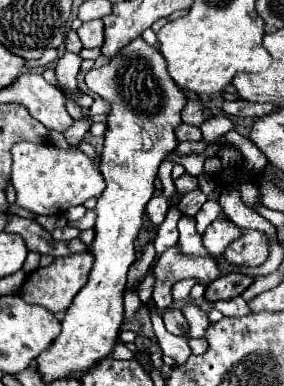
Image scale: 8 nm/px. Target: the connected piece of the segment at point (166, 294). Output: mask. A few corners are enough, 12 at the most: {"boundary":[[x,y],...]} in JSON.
{"boundary":[[165,250],[155,266],[153,300],[173,304],[183,278],[211,284],[221,276],[213,258]]}

